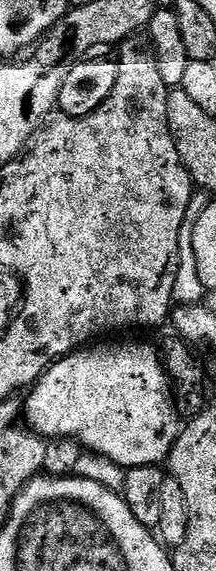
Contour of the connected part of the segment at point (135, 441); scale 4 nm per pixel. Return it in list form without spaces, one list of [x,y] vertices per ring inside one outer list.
[[[97,343],[97,344],[94,344],[92,347],[82,347],[82,348],[70,353],[68,357],[63,357],[63,358],[61,358],[61,360],[56,361],[56,363],[53,364],[53,366],[51,368],[49,368],[48,371],[45,372],[44,375],[42,375],[39,378],[36,385],[34,385],[32,389],[28,390],[27,396],[24,398],[24,401],[23,401],[24,424],[26,426],[28,426],[28,428],[30,430],[32,430],[32,432],[37,433],[40,437],[44,437],[46,439],[76,438],[76,441],[78,442],[78,444],[80,446],[84,447],[86,450],[88,450],[88,452],[90,452],[98,457],[106,457],[106,459],[108,461],[113,461],[113,462],[115,462],[116,465],[122,466],[125,469],[134,469],[135,467],[143,467],[144,465],[161,465],[162,462],[164,462],[166,460],[166,458],[168,458],[170,451],[173,450],[174,443],[177,442],[177,435],[179,432],[179,421],[178,421],[178,425],[177,425],[177,420],[179,420],[179,414],[177,411],[177,406],[173,399],[172,392],[171,392],[169,376],[165,373],[165,366],[161,364],[161,359],[160,359],[158,350],[156,348],[154,348],[154,346],[152,349],[152,347],[149,345],[101,345],[101,344],[105,344],[105,343]]]

